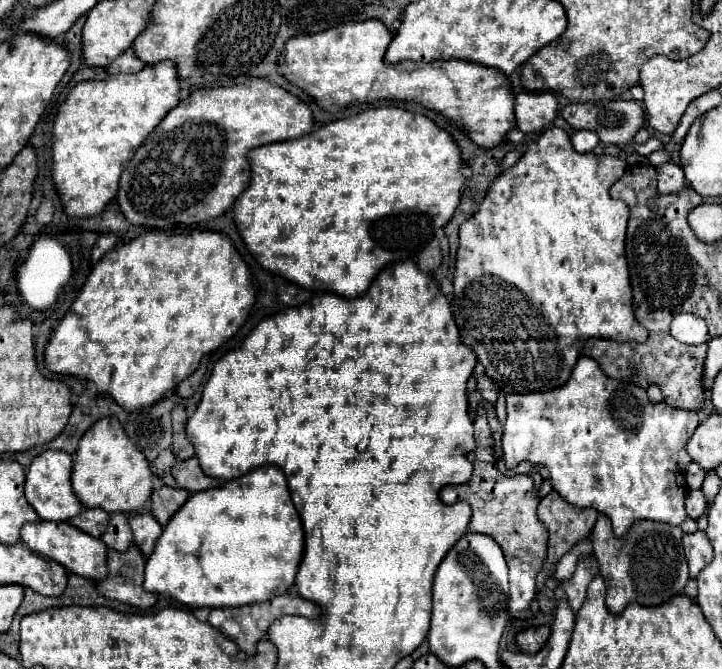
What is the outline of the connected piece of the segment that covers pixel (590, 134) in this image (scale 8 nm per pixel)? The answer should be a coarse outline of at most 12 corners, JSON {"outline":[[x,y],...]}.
{"outline":[[595,131],[571,135],[575,151],[587,153],[599,143]]}

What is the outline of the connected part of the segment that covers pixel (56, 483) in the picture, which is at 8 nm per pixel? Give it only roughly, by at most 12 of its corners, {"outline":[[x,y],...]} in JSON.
{"outline":[[45,451],[27,469],[25,497],[43,521],[83,509],[65,451]]}

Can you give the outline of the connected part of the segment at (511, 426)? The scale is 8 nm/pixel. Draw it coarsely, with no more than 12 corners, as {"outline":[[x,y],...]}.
{"outline":[[581,355],[507,395],[503,457],[617,537],[685,513],[693,409]]}

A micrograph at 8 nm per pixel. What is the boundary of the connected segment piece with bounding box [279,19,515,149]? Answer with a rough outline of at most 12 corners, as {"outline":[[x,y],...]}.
{"outline":[[377,19],[297,35],[279,71],[332,114],[415,101],[481,149],[515,127],[501,71],[387,65]]}

